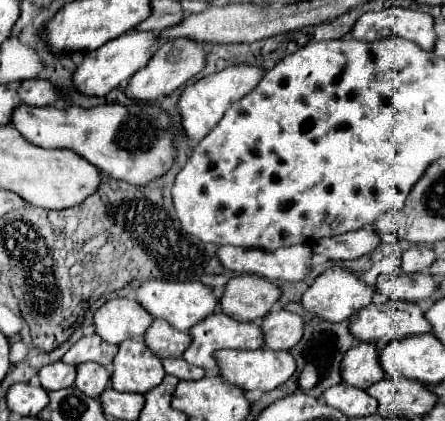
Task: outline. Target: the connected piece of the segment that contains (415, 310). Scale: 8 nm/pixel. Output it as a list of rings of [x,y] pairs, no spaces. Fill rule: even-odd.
[[[383,301],[383,303],[371,303],[365,309],[361,309],[361,313],[357,313],[357,317],[349,323],[349,333],[353,333],[353,337],[357,341],[373,343],[381,351],[387,343],[391,343],[395,339],[429,333],[429,323],[423,315],[423,309],[419,309],[415,303]]]

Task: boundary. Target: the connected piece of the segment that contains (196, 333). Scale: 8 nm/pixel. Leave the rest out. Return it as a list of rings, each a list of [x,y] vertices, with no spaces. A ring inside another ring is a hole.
[[[213,311],[209,317],[193,325],[193,329],[189,329],[189,335],[191,335],[191,345],[183,353],[183,359],[205,371],[211,371],[217,367],[213,359],[213,351],[217,349],[259,349],[263,347],[263,331],[259,323],[239,323],[221,311]]]

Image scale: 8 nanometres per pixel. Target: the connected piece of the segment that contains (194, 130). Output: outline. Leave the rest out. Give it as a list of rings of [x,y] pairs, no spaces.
[[[233,65],[233,67],[227,67],[219,73],[213,73],[213,75],[207,75],[199,81],[195,81],[193,85],[189,85],[183,93],[181,93],[181,99],[179,99],[179,109],[181,109],[181,125],[187,133],[189,139],[193,141],[199,141],[203,139],[219,121],[221,117],[225,115],[225,111],[239,99],[243,99],[247,93],[251,93],[251,89],[255,89],[259,85],[259,81],[263,79],[265,71],[257,65]]]

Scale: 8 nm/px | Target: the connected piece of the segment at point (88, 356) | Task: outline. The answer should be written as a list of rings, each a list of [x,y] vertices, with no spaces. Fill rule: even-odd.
[[[89,335],[89,337],[81,337],[61,357],[61,361],[67,363],[67,365],[81,365],[85,361],[93,361],[93,363],[99,363],[103,367],[109,367],[115,353],[117,353],[117,347],[115,345],[105,343],[99,335]]]

